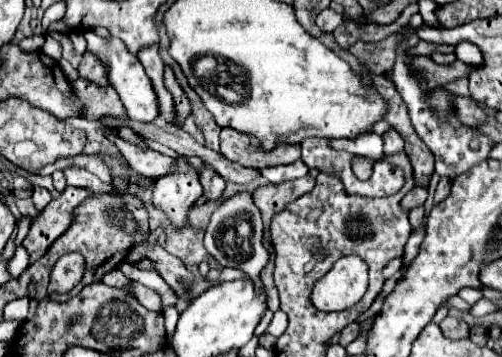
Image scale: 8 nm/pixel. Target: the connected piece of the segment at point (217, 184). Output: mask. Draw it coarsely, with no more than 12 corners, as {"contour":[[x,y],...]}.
{"contour":[[205,165],[199,169],[203,195],[217,201],[225,191],[223,177]]}

